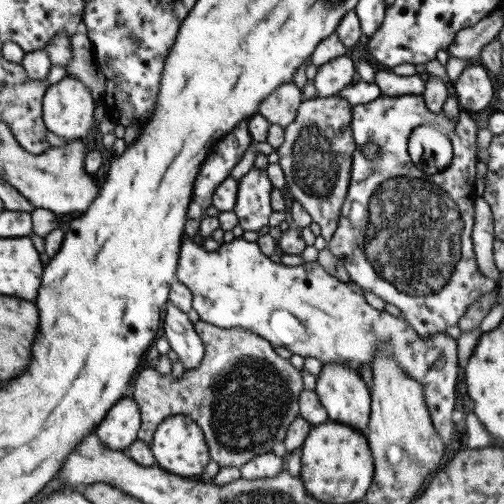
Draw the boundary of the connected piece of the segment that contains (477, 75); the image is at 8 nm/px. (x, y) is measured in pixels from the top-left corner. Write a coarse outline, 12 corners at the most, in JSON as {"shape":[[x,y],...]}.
{"shape":[[470,65],[450,85],[459,110],[471,115],[491,102],[493,84]]}

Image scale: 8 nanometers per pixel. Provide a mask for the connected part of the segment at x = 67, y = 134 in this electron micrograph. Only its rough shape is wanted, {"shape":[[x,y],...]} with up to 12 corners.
{"shape":[[65,76],[42,98],[46,130],[69,141],[92,127],[89,89]]}

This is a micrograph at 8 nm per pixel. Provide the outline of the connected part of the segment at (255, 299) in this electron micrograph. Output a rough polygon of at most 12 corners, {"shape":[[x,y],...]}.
{"shape":[[185,234],[176,280],[203,322],[321,364],[387,347],[453,432],[457,341],[419,336],[316,261]]}

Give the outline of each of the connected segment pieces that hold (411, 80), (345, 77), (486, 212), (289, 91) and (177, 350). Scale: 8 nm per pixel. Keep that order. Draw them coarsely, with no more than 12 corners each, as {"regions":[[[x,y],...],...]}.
{"regions":[[[374,71],[383,96],[420,95],[426,82],[416,74]],[[345,55],[317,68],[312,80],[316,96],[338,94],[355,74]],[[474,196],[472,243],[477,268],[498,282],[493,265],[492,212]],[[292,81],[276,86],[255,112],[285,128],[300,105]],[[167,301],[160,334],[182,363],[195,370],[204,355],[194,326]]]}

